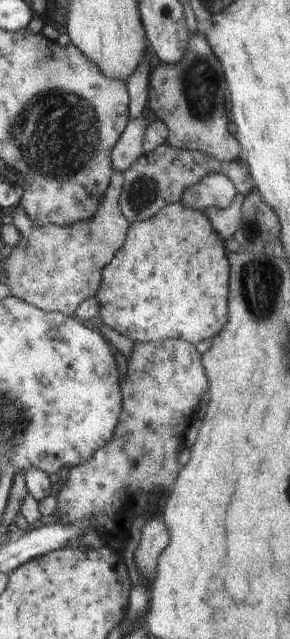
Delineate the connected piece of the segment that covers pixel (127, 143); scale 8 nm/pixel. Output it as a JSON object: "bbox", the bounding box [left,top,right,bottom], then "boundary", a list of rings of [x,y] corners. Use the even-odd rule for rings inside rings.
{"bbox":[112,116,146,173],"boundary":[[[143,116],[129,120],[125,131],[112,149],[113,171],[125,173],[143,155],[143,137],[146,125]]]}

